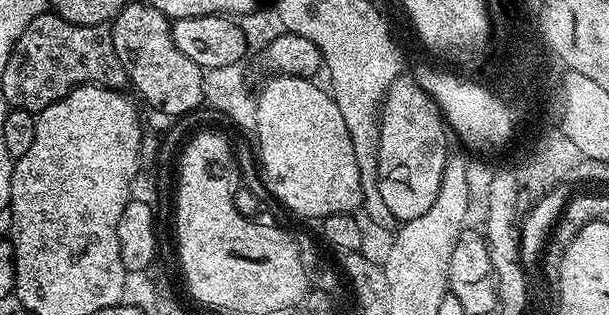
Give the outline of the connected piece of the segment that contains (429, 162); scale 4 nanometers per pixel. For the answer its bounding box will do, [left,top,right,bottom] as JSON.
[378,77,450,224]

